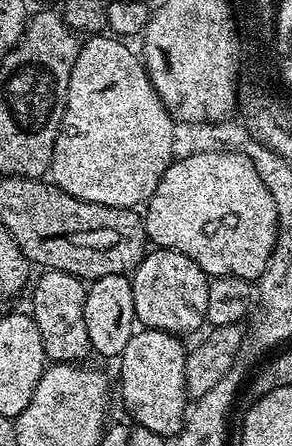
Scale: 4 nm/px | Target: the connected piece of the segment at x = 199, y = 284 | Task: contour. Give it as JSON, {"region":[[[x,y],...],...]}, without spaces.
{"region":[[[152,248],[130,278],[135,319],[142,328],[176,335],[195,333],[204,328],[209,303],[209,278],[207,272],[189,259],[189,255],[181,255],[181,251],[172,249]]]}

